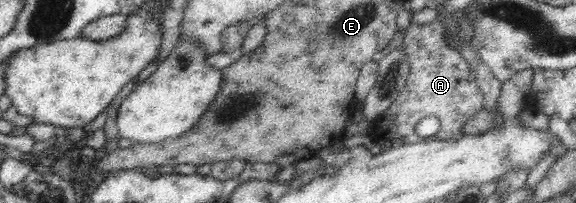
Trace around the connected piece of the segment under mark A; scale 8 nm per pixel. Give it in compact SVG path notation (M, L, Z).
M440 19L424 25L412 24L403 32L401 46L408 55L410 74L398 98L377 118L369 135L381 144L383 150L426 140L416 134L415 127L422 118L431 115L436 116L441 125L438 133L431 136L432 140L460 138L464 124L484 107L483 95L472 79L468 63L462 59L458 49L452 47L450 40L448 28Z

